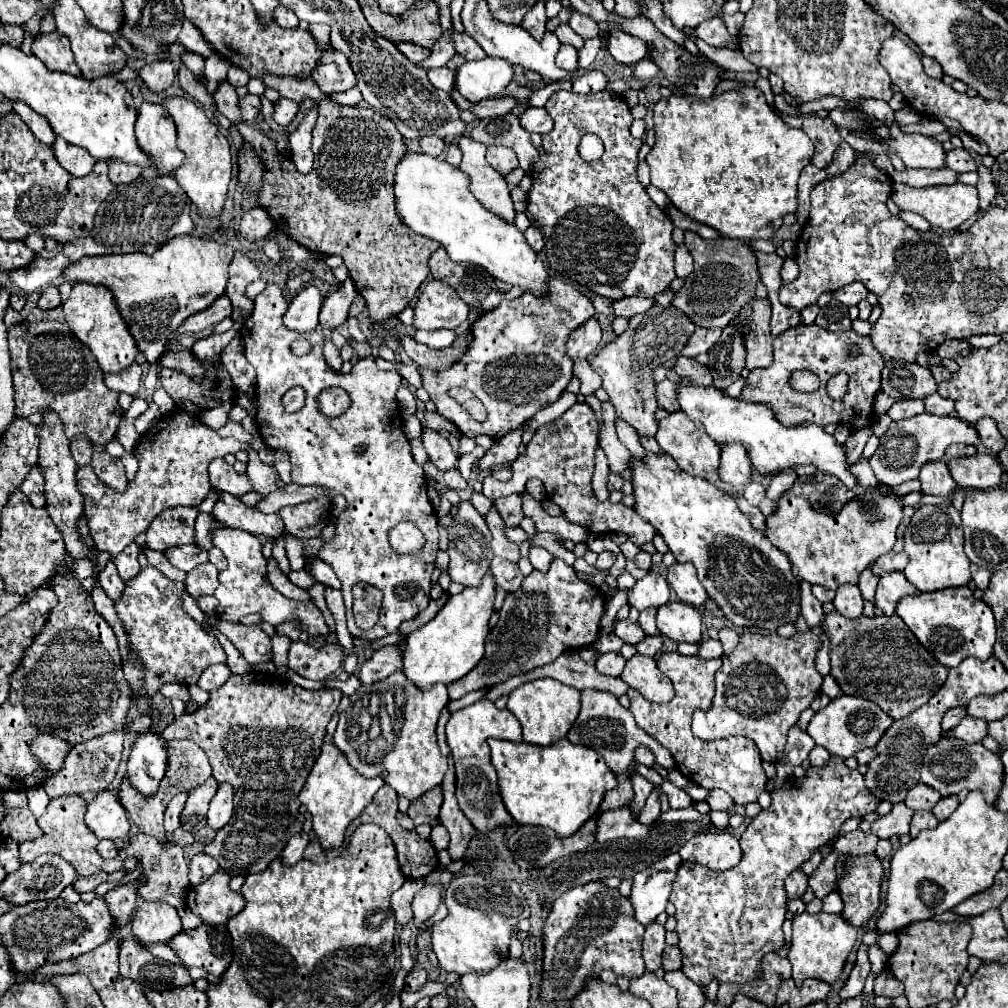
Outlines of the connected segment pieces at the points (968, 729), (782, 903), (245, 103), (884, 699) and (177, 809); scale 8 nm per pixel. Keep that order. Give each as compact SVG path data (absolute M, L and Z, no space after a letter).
M966 716L958 726L956 730L950 730L948 734L944 736L956 736L964 742L982 742L986 736L988 736L988 722L986 720L974 720L970 716Z
M832 756L824 768L812 766L808 768L804 778L792 776L786 780L782 790L772 792L772 804L750 820L740 838L742 860L736 868L726 872L714 872L694 862L682 862L670 894L670 902L676 906L674 916L678 922L676 932L680 936L678 946L684 958L682 972L696 984L708 984L712 978L718 978L720 982L754 980L760 972L760 958L784 946L782 922L788 902L784 878L792 870L800 868L814 850L826 846L848 818L860 818L868 812L874 812L876 806L878 800L868 796L864 776L858 770L848 770L842 758Z
M246 94L244 98L240 98L240 112L242 112L244 122L254 122L258 110L260 110L260 98L258 96Z
M834 610L824 616L820 628L830 640L830 674L842 692L872 700L894 720L900 720L926 704L948 676L948 668L940 666L930 656L898 614L848 620Z
M178 792L178 794L170 800L170 804L168 804L168 808L166 808L166 814L164 814L164 828L166 828L168 832L172 832L172 830L176 830L176 828L180 826L180 812L182 812L182 808L184 808L186 798L188 798L188 792Z

